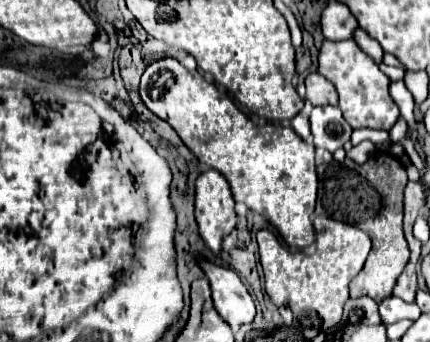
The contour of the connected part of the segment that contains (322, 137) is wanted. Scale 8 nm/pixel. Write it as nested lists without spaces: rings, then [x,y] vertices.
[[[317,106],[311,112],[311,134],[317,148],[335,152],[351,138],[351,126],[343,120],[337,106]]]

